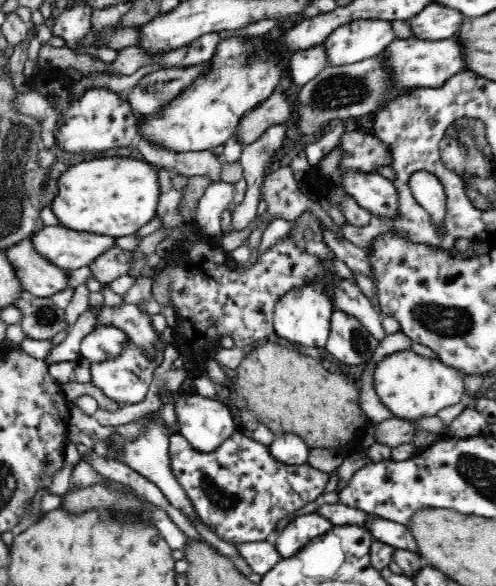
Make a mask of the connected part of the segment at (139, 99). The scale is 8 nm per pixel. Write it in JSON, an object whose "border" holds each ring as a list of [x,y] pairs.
{"border":[[[212,60],[186,69],[160,69],[137,82],[127,102],[136,114],[154,117],[210,68]]]}

